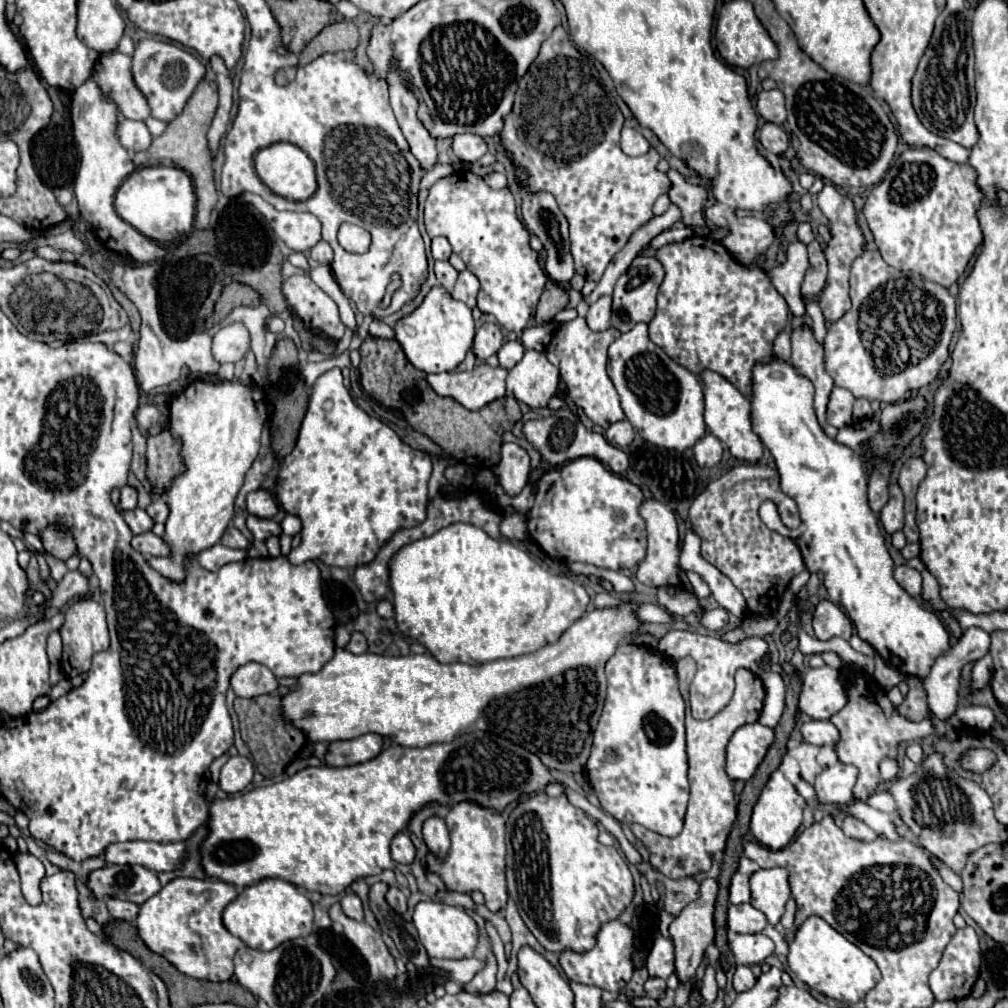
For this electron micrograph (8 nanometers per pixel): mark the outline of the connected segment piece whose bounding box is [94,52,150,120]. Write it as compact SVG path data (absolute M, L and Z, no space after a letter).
M116 52L100 58L94 80L100 84L102 92L118 104L126 118L146 120L150 116L148 100L144 100L144 94L132 80L132 56Z

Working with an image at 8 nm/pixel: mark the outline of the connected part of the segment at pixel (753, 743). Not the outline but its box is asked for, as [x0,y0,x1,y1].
[726,724,774,780]

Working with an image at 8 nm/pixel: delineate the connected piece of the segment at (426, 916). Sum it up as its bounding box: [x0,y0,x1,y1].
[412,902,480,959]

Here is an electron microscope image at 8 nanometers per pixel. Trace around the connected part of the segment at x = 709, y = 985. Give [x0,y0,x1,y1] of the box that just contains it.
[700,966,718,1004]

